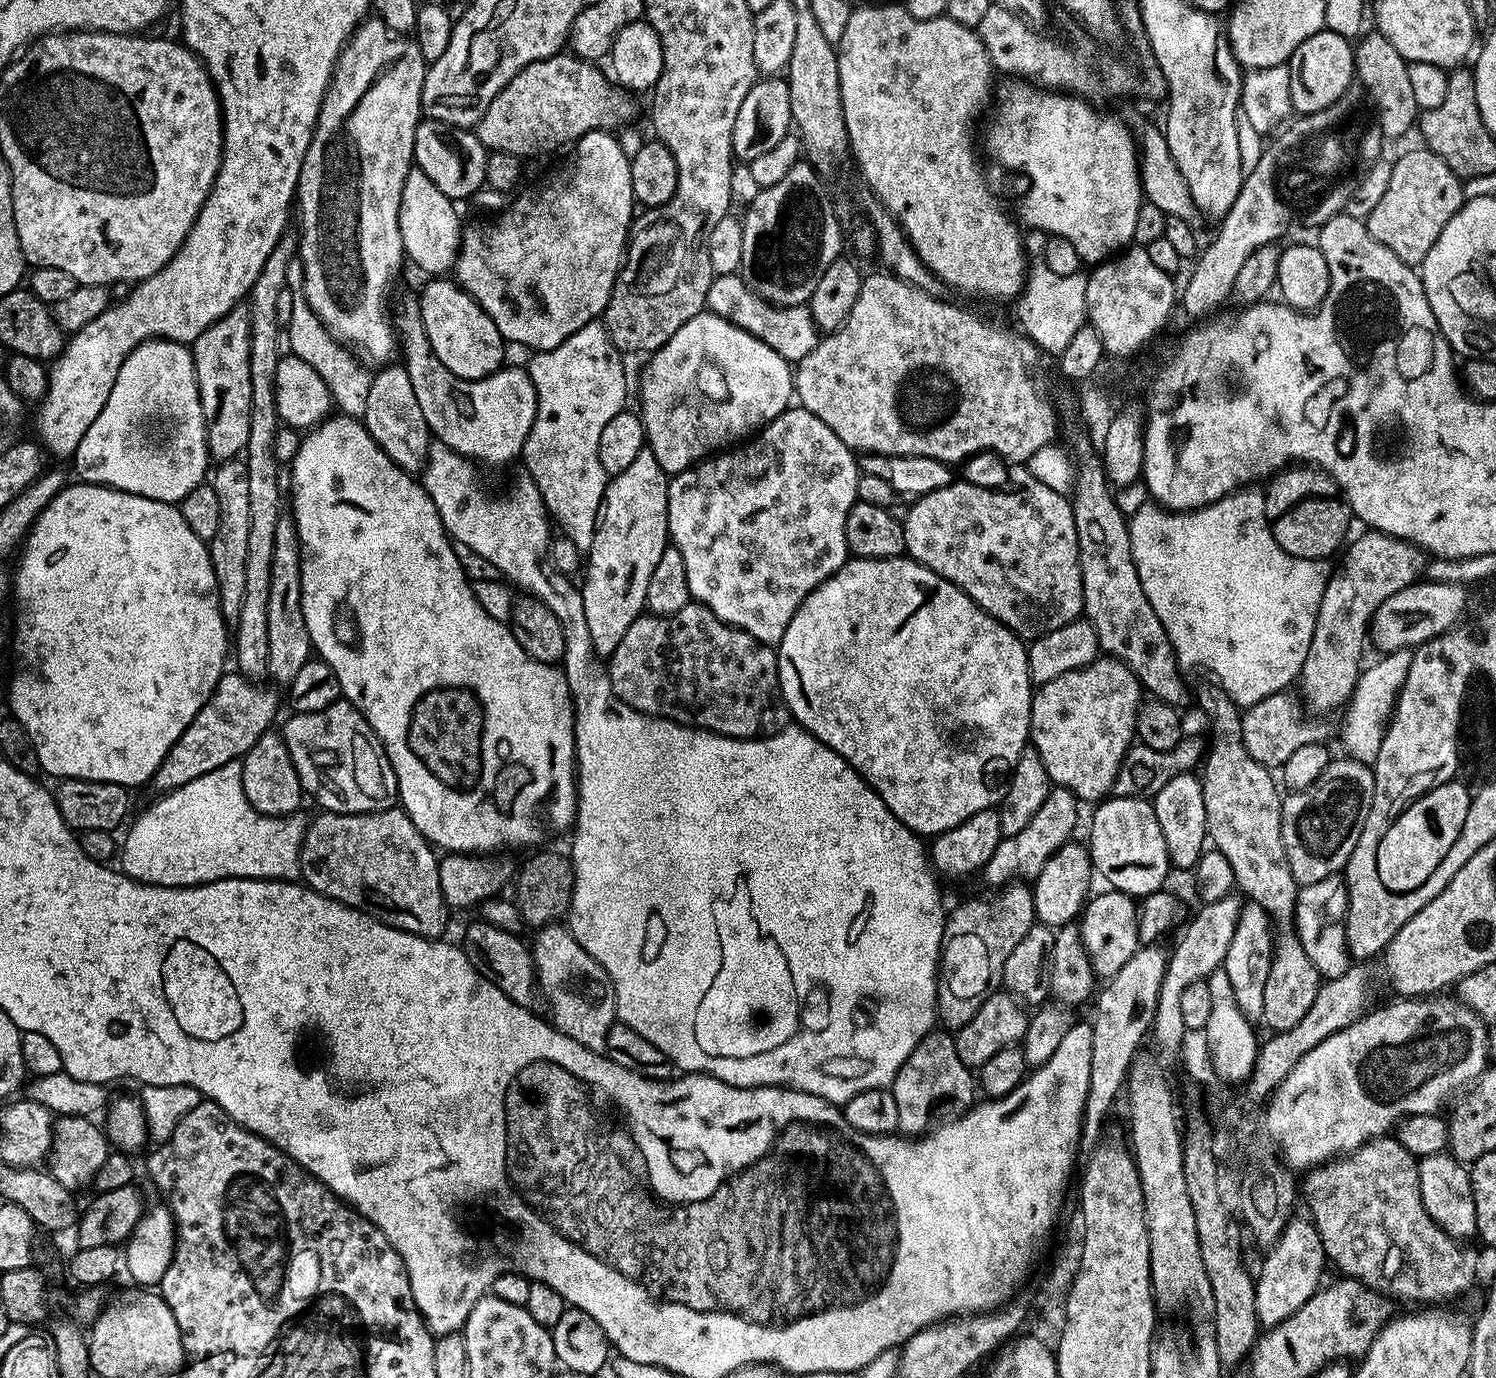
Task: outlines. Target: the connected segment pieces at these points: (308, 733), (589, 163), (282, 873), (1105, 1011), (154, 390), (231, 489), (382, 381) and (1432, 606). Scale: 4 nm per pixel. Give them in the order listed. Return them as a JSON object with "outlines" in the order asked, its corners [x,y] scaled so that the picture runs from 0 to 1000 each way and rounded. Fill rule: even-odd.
{"outlines":[[[[228,507],[218,512],[218,515],[199,517],[193,520],[189,528],[191,543],[199,559],[201,573],[205,577],[207,575],[215,583],[215,587],[220,589],[257,589],[265,583],[266,567],[257,542],[245,521],[234,509]]],[[[406,94],[393,96],[384,102],[383,107],[385,108],[382,110],[382,117],[376,120],[362,136],[358,136],[356,139],[349,140],[343,148],[342,146],[336,153],[328,158],[324,158],[326,160],[322,160],[322,163],[316,163],[314,165],[312,163],[307,173],[307,184],[305,185],[303,192],[304,205],[307,206],[310,211],[314,212],[320,219],[320,222],[322,222],[322,225],[325,225],[325,228],[328,228],[330,237],[333,237],[333,239],[336,242],[338,247],[340,250],[351,250],[352,252],[356,253],[355,254],[358,255],[370,254],[371,252],[376,250],[376,248],[378,248],[384,240],[399,231],[403,230],[404,223],[406,221],[408,213],[410,210],[412,200],[414,199],[417,190],[424,159],[424,153],[422,154],[424,143],[421,135],[422,117],[416,110],[416,106],[414,105],[412,99]]],[[[160,552],[151,553],[151,556],[146,556],[146,559],[140,559],[140,562],[135,562],[135,565],[130,565],[130,567],[124,567],[124,570],[117,572],[115,575],[110,575],[104,581],[91,596],[89,594],[85,599],[86,604],[79,615],[80,629],[84,636],[88,639],[94,639],[96,642],[105,642],[112,644],[125,644],[130,642],[140,642],[144,639],[150,639],[151,637],[167,637],[168,639],[191,639],[198,640],[201,638],[201,635],[201,618],[203,610],[203,604],[207,599],[205,594],[203,595],[201,591],[194,592],[176,592],[164,579],[162,573],[162,556]]],[[[775,684],[763,687],[735,718],[731,723],[733,732],[730,734],[730,761],[729,762],[729,785],[726,794],[725,813],[722,815],[721,832],[729,835],[735,829],[738,811],[743,804],[746,795],[749,795],[754,783],[754,776],[762,761],[762,757],[768,751],[770,739],[774,730],[774,721],[778,709],[778,702],[781,700],[781,692],[775,689]]],[[[106,245],[98,247],[83,261],[76,283],[74,283],[74,289],[71,289],[71,295],[68,295],[68,300],[63,303],[60,312],[57,312],[55,321],[52,321],[49,336],[53,345],[51,346],[55,351],[78,354],[112,366],[118,366],[124,361],[130,353],[137,351],[140,337],[138,309],[128,257],[124,250]]],[[[160,332],[149,335],[145,340],[147,340],[144,343],[143,343],[144,342],[141,343],[140,351],[143,358],[146,358],[146,388],[143,388],[143,390],[139,395],[139,401],[142,403],[142,410],[144,414],[144,425],[147,426],[147,442],[150,450],[157,451],[159,448],[159,444],[162,443],[162,431],[164,425],[164,398],[166,391],[167,390],[167,358],[166,345],[164,345],[163,334]]],[[[260,263],[249,272],[242,307],[245,309],[250,321],[255,324],[257,329],[267,340],[276,344],[283,343],[286,336],[286,327],[290,321],[290,317],[286,312],[285,303],[282,303],[282,297],[279,295],[277,280],[274,278],[274,271],[267,263]]],[[[950,420],[949,422],[934,428],[934,431],[929,431],[924,440],[917,446],[916,451],[916,467],[920,470],[920,474],[927,475],[933,473],[935,470],[946,472],[954,464],[961,463],[965,459],[973,456],[974,453],[979,449],[979,443],[981,441],[982,427],[977,424],[967,424],[961,421]]]]}

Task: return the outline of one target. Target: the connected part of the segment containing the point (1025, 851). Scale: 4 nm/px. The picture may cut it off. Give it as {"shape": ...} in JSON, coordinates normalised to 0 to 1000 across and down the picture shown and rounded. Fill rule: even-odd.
{"shape":[[[704,571],[699,582],[697,582],[694,591],[686,597],[686,600],[681,605],[672,607],[669,609],[668,613],[664,620],[660,624],[656,631],[656,636],[660,642],[673,643],[679,639],[692,639],[693,634],[699,628],[701,617],[709,615],[711,612],[717,609],[717,603],[722,595],[722,586],[719,576],[712,572]]]}

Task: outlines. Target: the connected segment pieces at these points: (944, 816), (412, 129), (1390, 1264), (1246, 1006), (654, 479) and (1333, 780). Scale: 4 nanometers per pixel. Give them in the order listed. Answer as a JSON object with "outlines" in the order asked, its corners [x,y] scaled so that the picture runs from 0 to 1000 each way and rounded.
{"outlines":[[[[596,403],[594,406],[567,406],[557,417],[552,419],[541,431],[536,440],[533,440],[519,470],[519,480],[521,500],[527,510],[529,522],[555,541],[555,544],[557,544],[571,560],[575,561],[588,577],[590,582],[592,582],[594,587],[610,604],[618,608],[625,608],[629,604],[646,597],[646,594],[654,591],[654,588],[666,586],[670,581],[674,565],[689,537],[687,528],[691,497],[687,488],[687,471],[685,465],[678,459],[668,453],[642,427],[624,417],[624,414],[618,409],[604,403]]],[[[253,13],[244,14],[243,17],[236,23],[230,36],[227,37],[225,43],[225,50],[222,52],[222,60],[219,62],[217,73],[214,78],[214,82],[211,86],[211,93],[209,95],[209,102],[203,112],[201,131],[198,133],[197,144],[201,148],[201,168],[199,168],[199,188],[203,197],[203,213],[205,219],[207,219],[207,225],[214,234],[218,237],[218,239],[224,247],[237,254],[244,265],[257,266],[263,261],[262,258],[266,255],[266,245],[263,239],[261,231],[261,215],[259,211],[267,197],[267,194],[271,192],[270,179],[269,179],[269,170],[266,164],[266,152],[269,144],[269,135],[271,132],[271,126],[277,121],[275,112],[277,112],[277,97],[279,94],[282,86],[281,72],[282,71],[282,62],[285,44],[282,42],[282,36],[279,36],[277,28],[273,25],[265,25]]],[[[930,824],[914,827],[910,833],[885,845],[880,845],[870,856],[870,871],[874,873],[876,885],[880,889],[885,909],[901,927],[910,929],[925,940],[936,943],[971,943],[987,929],[987,909],[971,897],[965,897],[959,884],[953,881],[948,861],[947,840]]],[[[832,655],[829,660],[829,665],[825,672],[825,681],[822,681],[822,689],[820,689],[817,701],[820,704],[820,710],[822,710],[827,730],[838,742],[842,741],[844,736],[844,721],[850,698],[851,680],[851,668],[846,660],[841,656]]],[[[431,324],[416,341],[416,344],[408,346],[404,353],[404,364],[401,367],[400,377],[396,388],[396,396],[392,400],[392,414],[390,416],[390,424],[388,430],[392,440],[392,451],[394,454],[396,470],[399,476],[406,478],[410,475],[413,466],[416,466],[416,460],[421,457],[421,451],[424,451],[431,443],[432,426],[440,406],[448,397],[447,388],[447,349],[447,343],[440,338],[440,332]]],[[[891,551],[873,573],[861,575],[856,585],[857,612],[866,641],[882,640],[900,627],[918,582],[919,560],[909,552]]]]}

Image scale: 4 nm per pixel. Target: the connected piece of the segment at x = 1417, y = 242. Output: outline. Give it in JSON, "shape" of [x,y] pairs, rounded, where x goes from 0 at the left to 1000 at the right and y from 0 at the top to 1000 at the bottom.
{"shape":[[[947,106],[942,110],[937,111],[936,114],[932,114],[926,142],[921,146],[920,151],[914,156],[913,168],[921,176],[924,176],[926,181],[932,181],[932,184],[934,184],[937,190],[949,193],[951,192],[953,184],[956,184],[956,179],[961,176],[961,170],[964,170],[967,161],[972,158],[972,155],[979,147],[979,134],[977,128],[973,128],[972,123],[969,123],[969,120],[967,120],[967,118],[961,115],[961,112],[959,112],[955,107]]]}

